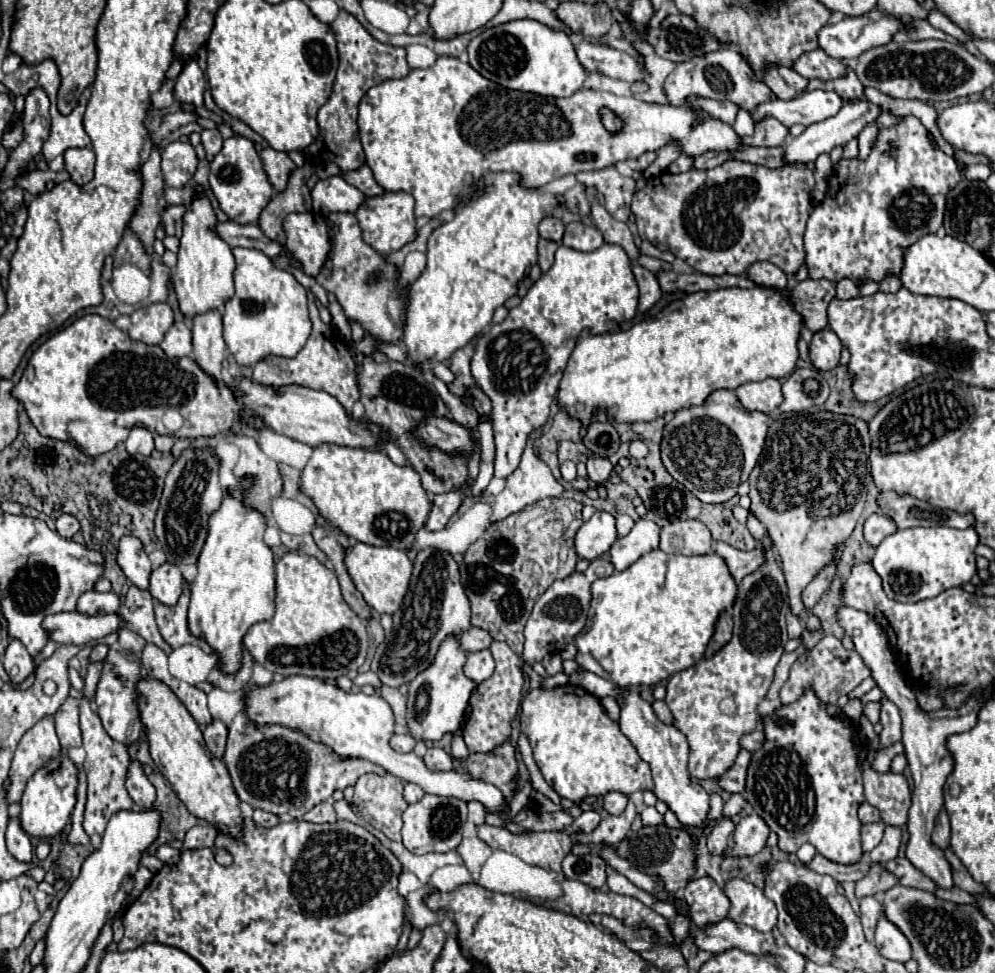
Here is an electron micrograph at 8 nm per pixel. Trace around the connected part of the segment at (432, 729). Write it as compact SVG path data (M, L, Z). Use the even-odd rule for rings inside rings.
M450 636L440 644L434 662L410 682L406 724L408 724L408 734L412 734L412 738L416 738L418 742L426 740L438 742L442 740L444 734L456 732L462 726L468 700L472 696L472 690L476 690L476 684L468 680L462 672L464 660L466 656L460 650L458 640Z

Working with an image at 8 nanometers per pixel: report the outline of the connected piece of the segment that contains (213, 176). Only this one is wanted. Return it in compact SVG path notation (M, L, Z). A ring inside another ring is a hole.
M230 136L224 140L224 148L210 162L210 186L214 196L220 202L220 208L228 214L230 220L238 224L256 222L260 212L266 208L266 204L272 200L272 194L274 194L254 144L242 136Z

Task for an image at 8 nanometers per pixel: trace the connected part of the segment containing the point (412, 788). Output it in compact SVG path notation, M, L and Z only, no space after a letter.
M410 782L404 786L404 798L406 798L406 802L408 802L408 804L414 804L414 802L418 802L422 796L424 796L424 790L422 790L420 786L416 786L416 784L410 784Z

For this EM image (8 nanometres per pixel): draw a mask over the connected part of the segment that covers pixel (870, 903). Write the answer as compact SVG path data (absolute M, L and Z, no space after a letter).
M862 898L860 900L860 918L862 918L864 936L868 938L868 942L874 942L874 930L876 930L880 910L882 910L882 906L878 904L876 898Z

